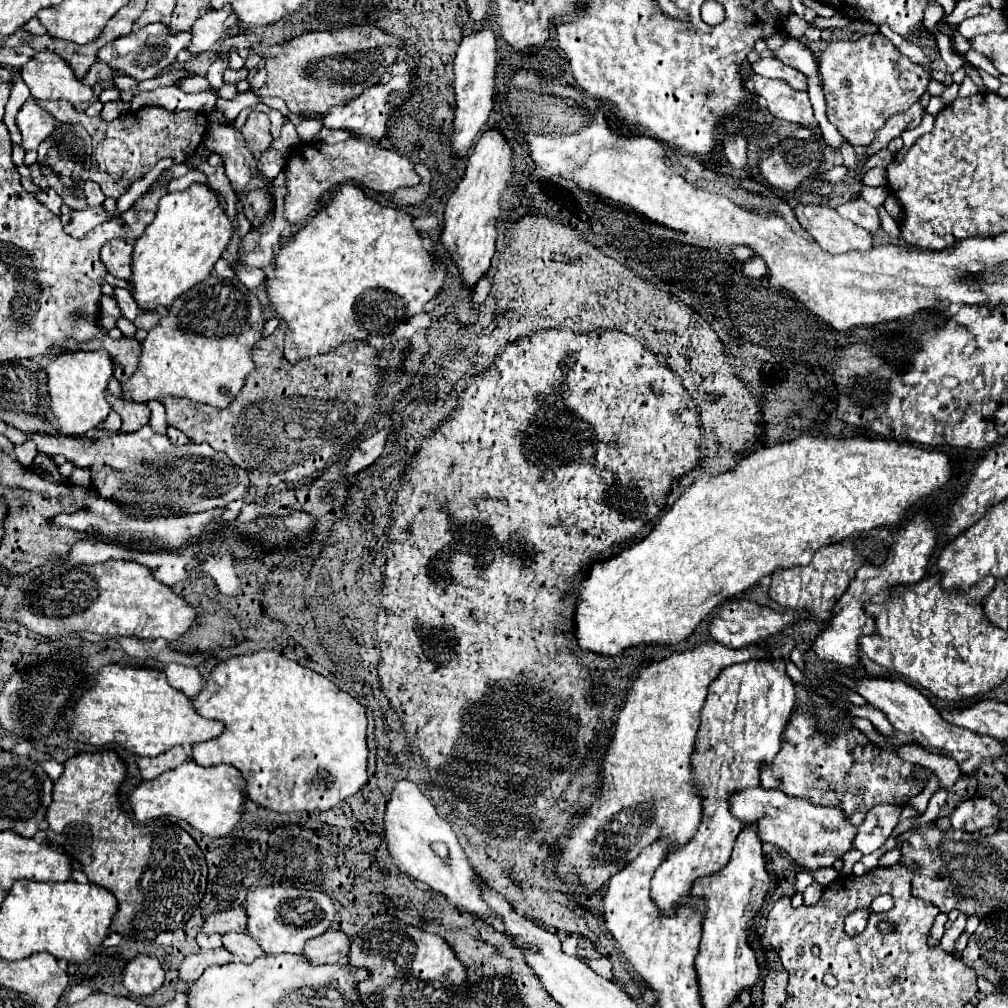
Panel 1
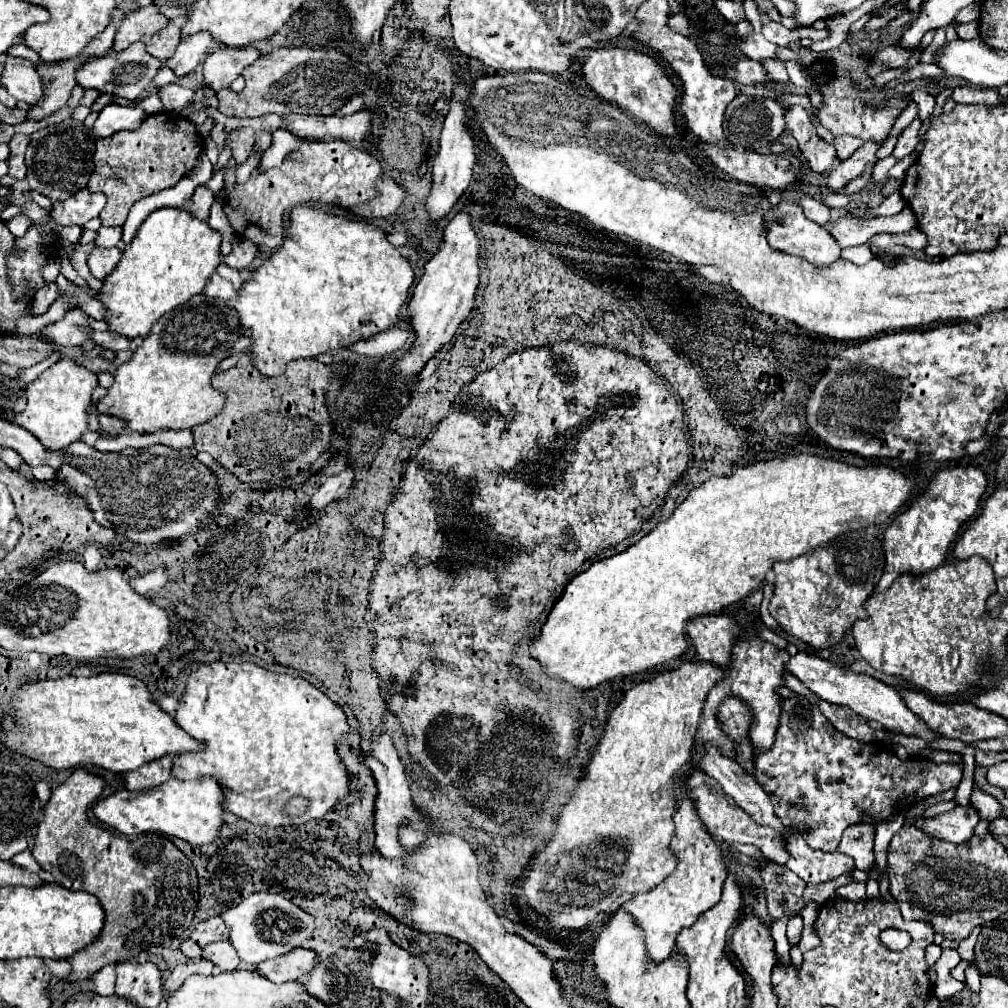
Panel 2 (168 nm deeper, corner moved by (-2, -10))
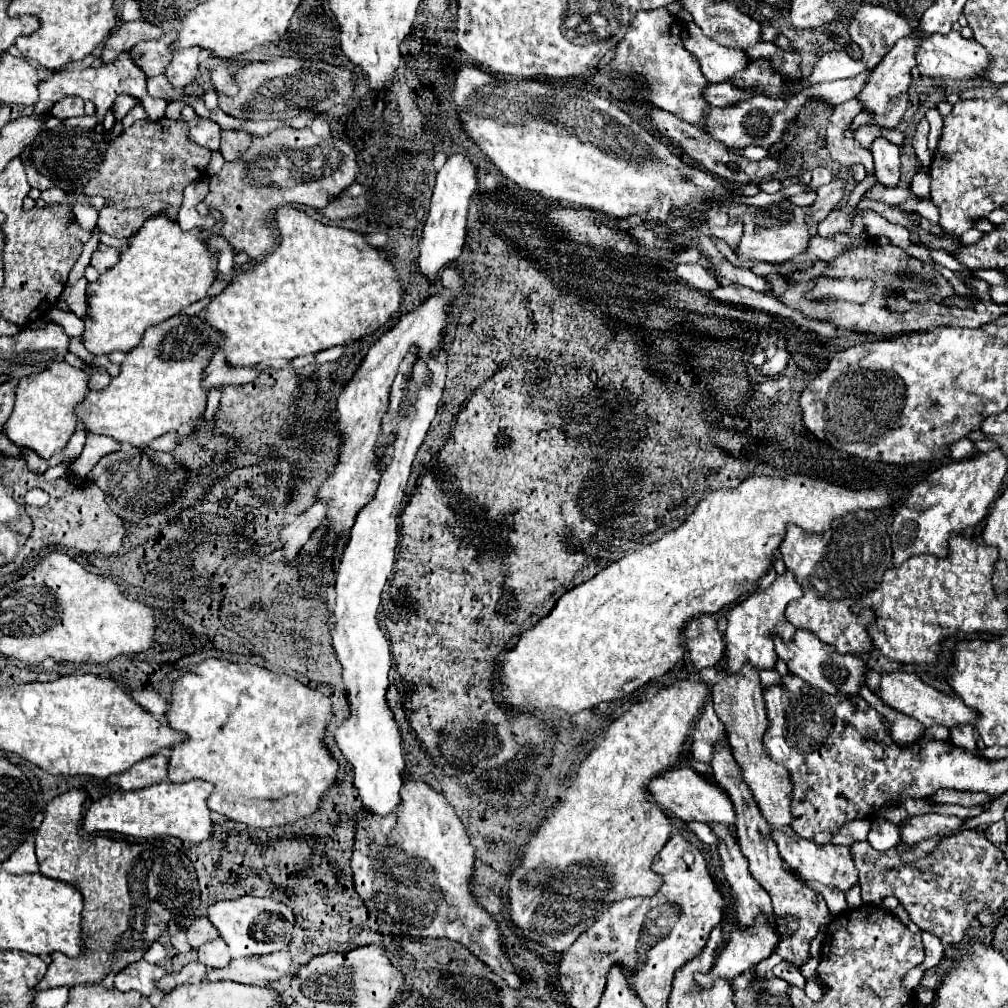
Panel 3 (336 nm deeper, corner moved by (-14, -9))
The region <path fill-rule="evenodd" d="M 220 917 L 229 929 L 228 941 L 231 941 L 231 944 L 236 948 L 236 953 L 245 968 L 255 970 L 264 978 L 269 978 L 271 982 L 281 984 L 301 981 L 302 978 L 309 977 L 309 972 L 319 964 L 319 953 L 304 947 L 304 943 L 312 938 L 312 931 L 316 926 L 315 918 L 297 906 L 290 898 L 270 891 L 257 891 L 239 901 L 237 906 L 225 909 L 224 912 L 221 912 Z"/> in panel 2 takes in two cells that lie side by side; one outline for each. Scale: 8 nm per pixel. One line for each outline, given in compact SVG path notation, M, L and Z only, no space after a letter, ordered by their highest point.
M257 891L246 896L237 906L221 912L220 917L229 929L228 941L236 948L245 968L304 947L316 926L312 914L302 910L290 898L270 891Z
M305 947L291 950L279 958L257 963L251 969L278 984L301 981L309 977L309 972L319 964L319 953Z

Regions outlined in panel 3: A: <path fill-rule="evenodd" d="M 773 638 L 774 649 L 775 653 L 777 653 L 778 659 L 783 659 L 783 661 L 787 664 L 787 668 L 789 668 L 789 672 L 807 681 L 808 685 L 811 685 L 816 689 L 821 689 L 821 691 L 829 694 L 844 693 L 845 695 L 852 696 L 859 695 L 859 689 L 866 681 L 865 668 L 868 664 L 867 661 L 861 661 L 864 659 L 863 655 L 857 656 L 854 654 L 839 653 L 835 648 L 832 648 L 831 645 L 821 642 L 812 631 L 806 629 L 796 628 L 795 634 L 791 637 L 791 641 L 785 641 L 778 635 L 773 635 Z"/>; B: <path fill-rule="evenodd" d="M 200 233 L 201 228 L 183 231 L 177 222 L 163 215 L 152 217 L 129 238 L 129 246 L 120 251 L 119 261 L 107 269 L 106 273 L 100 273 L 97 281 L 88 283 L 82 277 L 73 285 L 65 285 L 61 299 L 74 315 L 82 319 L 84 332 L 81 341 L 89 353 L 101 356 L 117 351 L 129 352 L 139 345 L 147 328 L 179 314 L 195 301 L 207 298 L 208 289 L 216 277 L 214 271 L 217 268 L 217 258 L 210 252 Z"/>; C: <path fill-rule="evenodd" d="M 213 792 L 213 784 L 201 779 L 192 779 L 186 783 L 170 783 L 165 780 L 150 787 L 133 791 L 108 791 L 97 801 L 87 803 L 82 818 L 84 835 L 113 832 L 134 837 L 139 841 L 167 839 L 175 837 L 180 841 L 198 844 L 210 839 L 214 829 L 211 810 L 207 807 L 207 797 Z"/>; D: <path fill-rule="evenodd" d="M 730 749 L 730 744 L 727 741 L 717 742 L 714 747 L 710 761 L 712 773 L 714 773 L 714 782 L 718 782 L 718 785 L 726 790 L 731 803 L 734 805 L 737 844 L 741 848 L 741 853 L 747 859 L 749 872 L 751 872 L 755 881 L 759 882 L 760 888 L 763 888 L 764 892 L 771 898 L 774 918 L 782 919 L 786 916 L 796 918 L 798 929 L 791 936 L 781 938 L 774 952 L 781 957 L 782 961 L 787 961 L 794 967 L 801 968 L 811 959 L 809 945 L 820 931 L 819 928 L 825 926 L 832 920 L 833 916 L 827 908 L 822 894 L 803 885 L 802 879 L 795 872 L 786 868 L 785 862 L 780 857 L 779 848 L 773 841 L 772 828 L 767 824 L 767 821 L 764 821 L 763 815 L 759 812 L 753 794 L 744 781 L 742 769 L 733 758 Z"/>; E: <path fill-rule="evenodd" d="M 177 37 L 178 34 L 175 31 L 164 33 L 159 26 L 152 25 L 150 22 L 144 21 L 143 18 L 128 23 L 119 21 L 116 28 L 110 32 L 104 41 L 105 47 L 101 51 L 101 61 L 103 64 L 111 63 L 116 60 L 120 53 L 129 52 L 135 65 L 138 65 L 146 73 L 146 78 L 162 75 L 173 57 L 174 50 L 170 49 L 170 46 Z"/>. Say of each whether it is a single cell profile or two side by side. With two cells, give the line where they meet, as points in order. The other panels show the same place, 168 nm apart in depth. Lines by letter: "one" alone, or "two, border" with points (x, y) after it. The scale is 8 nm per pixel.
A: one
B: two, border (88, 283), (85, 288), (86, 315), (82, 320)
C: one
D: one
E: two, border (164, 34), (158, 38), (139, 41), (128, 51)

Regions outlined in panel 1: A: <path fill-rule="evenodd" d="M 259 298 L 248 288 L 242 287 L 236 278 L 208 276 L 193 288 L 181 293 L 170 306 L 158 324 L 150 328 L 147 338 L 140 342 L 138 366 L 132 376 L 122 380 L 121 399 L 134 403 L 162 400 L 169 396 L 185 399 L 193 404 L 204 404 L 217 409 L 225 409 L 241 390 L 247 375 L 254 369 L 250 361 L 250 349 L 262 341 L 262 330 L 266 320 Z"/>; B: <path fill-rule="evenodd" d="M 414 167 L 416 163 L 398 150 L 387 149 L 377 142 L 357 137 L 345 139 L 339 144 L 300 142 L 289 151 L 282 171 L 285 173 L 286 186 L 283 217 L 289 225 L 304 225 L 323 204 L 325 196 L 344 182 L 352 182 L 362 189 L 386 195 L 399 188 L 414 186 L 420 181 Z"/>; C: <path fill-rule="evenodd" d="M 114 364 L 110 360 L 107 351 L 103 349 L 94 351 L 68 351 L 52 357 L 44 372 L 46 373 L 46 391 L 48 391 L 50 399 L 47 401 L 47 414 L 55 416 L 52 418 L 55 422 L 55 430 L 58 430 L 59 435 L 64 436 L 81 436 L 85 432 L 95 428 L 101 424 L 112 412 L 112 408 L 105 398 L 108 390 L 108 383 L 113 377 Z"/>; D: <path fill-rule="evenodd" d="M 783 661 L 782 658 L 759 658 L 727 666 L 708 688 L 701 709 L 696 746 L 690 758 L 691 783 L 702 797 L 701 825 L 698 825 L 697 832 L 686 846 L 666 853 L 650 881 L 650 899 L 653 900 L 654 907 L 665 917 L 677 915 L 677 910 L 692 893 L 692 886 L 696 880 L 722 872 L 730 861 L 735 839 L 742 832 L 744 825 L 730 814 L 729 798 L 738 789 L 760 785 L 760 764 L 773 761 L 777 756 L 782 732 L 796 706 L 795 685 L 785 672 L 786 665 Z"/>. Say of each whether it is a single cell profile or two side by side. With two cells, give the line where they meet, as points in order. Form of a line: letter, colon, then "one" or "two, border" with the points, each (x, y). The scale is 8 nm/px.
A: one
B: one
C: one
D: one

